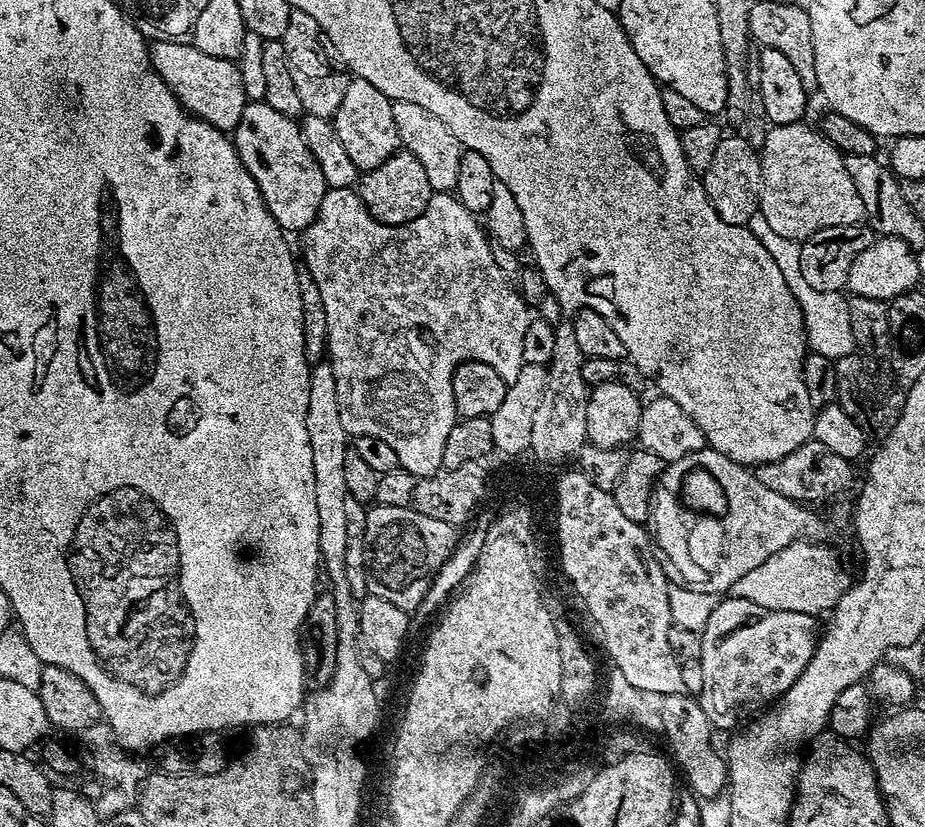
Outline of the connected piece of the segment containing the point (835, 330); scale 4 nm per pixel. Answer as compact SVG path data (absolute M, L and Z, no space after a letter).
M760 211L754 213L746 225L774 258L782 276L786 278L791 293L799 302L803 312L804 330L807 334L808 346L811 351L824 354L835 360L845 357L856 350L856 339L853 336L853 327L850 326L849 299L841 292L824 292L816 290L802 275L801 243L778 234Z

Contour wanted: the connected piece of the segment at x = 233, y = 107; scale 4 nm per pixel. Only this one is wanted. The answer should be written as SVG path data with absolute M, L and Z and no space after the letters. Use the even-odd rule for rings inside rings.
M176 38L155 41L150 51L157 74L164 79L166 86L170 86L172 93L192 115L213 124L225 134L235 130L242 118L242 110L250 103L237 61L214 58L198 50L195 44L181 42Z

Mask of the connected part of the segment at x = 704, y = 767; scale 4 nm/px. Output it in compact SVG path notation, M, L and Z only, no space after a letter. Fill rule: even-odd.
M679 692L668 695L661 699L661 714L663 724L663 737L666 738L672 752L673 761L682 768L686 776L686 784L690 791L699 799L719 797L727 787L727 761L720 753L717 754L717 747L713 741L714 727L708 717L708 711L703 703L693 695Z

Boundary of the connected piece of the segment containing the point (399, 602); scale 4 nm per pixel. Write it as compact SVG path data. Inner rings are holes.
M373 503L366 514L366 538L370 549L368 570L375 595L386 598L386 602L394 602L394 606L412 614L426 598L427 591L430 590L435 576L442 570L443 564L452 556L457 545L458 532L453 525L438 522L438 518L430 518L411 506L403 508Z

